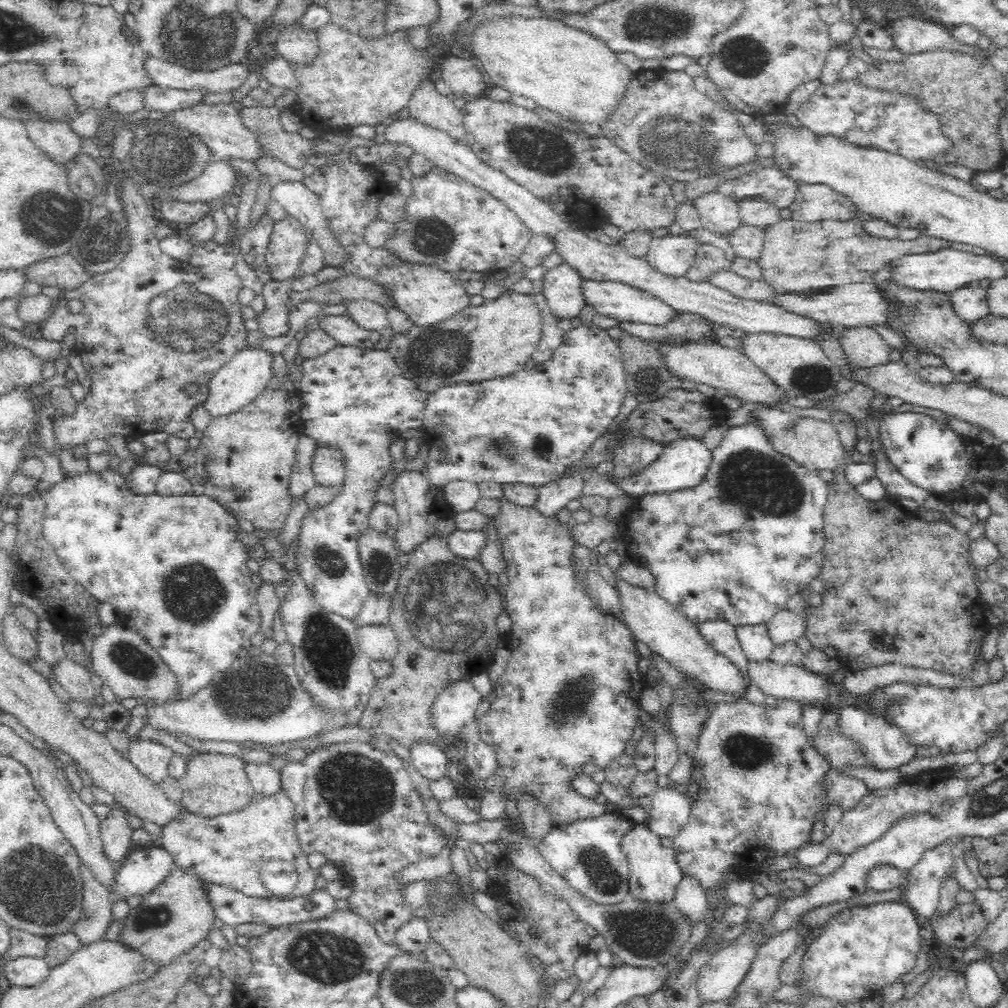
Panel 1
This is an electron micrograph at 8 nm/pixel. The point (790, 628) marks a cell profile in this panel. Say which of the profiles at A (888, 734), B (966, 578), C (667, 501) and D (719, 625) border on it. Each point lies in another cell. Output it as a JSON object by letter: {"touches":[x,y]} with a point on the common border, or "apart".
{"A":"apart","B":{"touches":[805,621]},"C":{"touches":[773,613]},"D":"apart"}

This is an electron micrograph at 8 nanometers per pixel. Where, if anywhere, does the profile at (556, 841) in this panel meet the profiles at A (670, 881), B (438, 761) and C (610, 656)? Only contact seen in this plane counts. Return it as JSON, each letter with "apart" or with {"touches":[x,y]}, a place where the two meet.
{"A":{"touches":[626,859]},"B":"apart","C":{"touches":[580,819]}}

